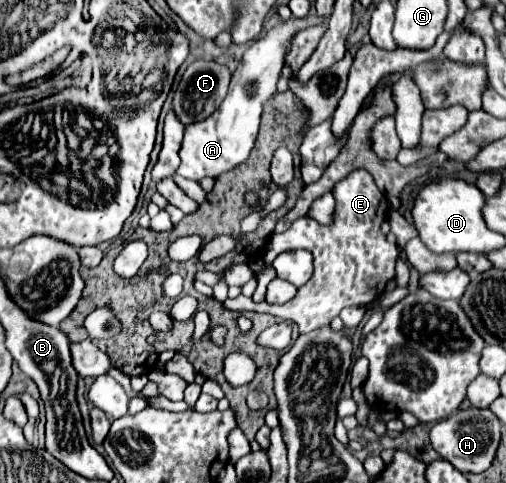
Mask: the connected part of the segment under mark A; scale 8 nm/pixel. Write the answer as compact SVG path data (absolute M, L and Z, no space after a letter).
M307 18L307 20L287 20L281 22L277 28L273 28L265 38L257 40L241 58L239 68L233 72L231 86L227 98L221 102L221 106L205 120L185 126L185 136L181 144L181 166L177 170L179 176L189 180L201 180L205 176L217 178L223 172L233 170L241 162L249 158L249 152L255 144L257 132L259 132L259 118L263 112L265 102L277 92L275 84L279 78L279 72L285 62L285 54L289 52L289 40L297 30L323 24L323 18Z

